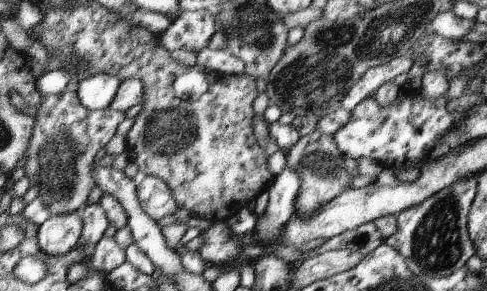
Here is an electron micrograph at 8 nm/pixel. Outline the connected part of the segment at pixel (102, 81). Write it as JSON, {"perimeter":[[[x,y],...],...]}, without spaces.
{"perimeter":[[[96,73],[84,81],[78,81],[76,95],[88,111],[104,111],[110,105],[110,101],[114,99],[120,83],[122,81],[118,77]]]}

